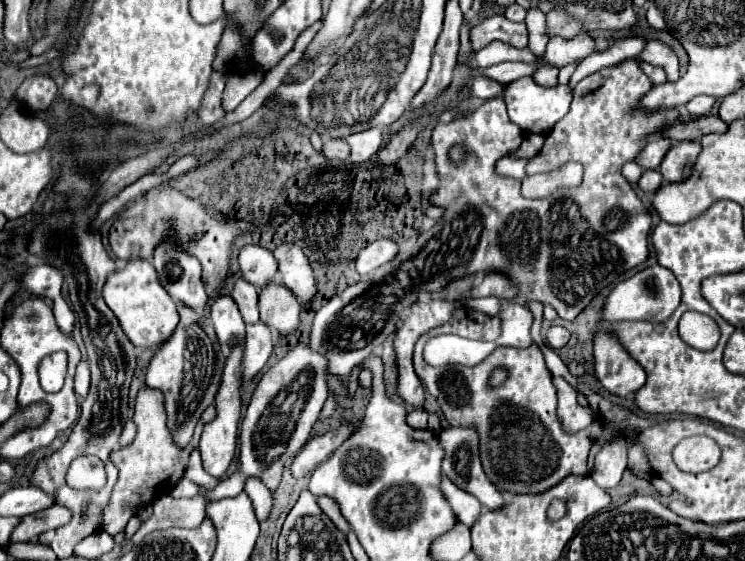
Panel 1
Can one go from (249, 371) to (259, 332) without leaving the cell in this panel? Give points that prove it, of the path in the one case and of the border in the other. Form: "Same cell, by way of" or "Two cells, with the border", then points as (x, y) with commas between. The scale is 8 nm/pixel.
Same cell, by way of (266, 349)

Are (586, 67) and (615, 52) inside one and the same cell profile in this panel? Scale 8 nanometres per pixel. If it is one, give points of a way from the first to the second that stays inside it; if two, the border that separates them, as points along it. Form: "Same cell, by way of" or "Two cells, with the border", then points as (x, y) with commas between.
Same cell, by way of (603, 60)

